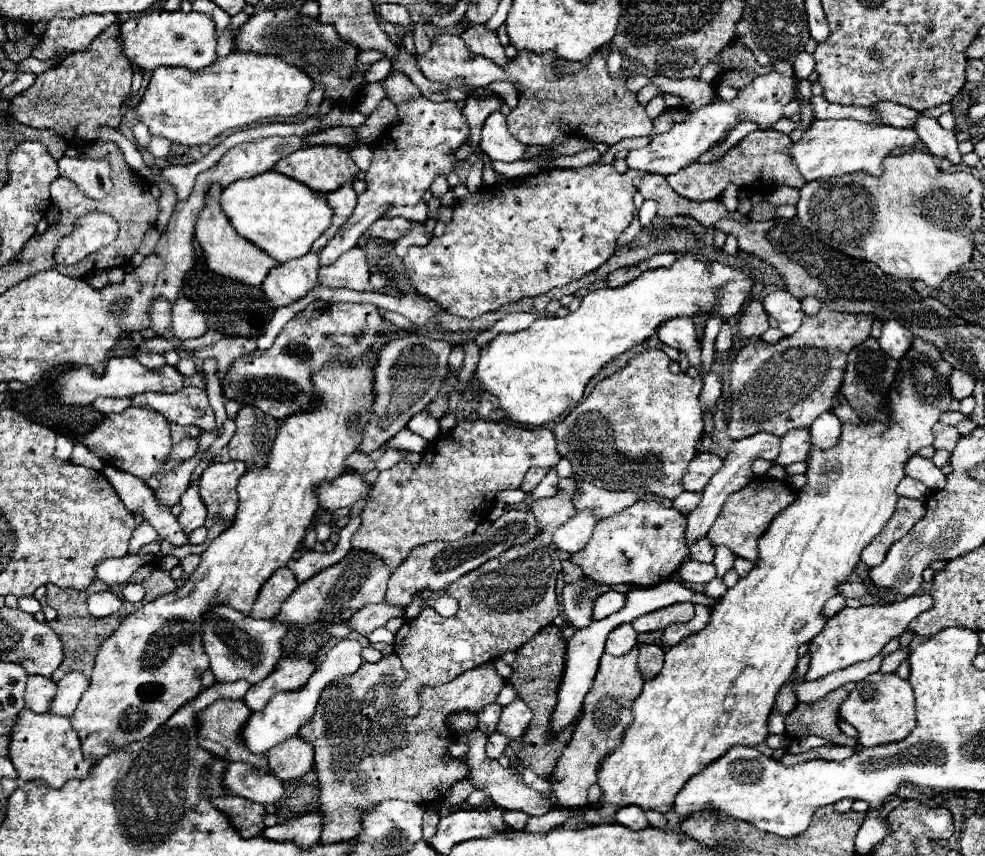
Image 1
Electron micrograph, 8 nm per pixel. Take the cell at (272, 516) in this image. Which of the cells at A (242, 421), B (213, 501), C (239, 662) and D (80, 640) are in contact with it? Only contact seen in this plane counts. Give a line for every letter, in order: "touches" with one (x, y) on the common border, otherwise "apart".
A: touches (269, 455)
B: touches (236, 510)
C: touches (203, 621)
D: touches (98, 651)

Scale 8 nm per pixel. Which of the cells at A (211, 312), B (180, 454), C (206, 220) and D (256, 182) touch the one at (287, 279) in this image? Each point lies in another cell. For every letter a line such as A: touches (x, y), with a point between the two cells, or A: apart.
A: touches (267, 297)
B: apart
C: touches (268, 273)
D: touches (294, 257)

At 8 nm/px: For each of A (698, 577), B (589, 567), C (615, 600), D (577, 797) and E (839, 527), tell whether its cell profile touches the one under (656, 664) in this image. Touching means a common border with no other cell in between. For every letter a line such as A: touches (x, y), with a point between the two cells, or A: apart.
A: apart
B: apart
C: apart
D: touches (637, 664)
E: touches (660, 668)

